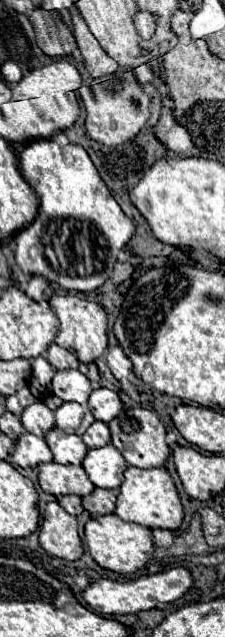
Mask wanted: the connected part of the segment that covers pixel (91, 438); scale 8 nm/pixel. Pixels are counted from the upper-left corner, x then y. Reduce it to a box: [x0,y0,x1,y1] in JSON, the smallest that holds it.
[82,421,110,447]

